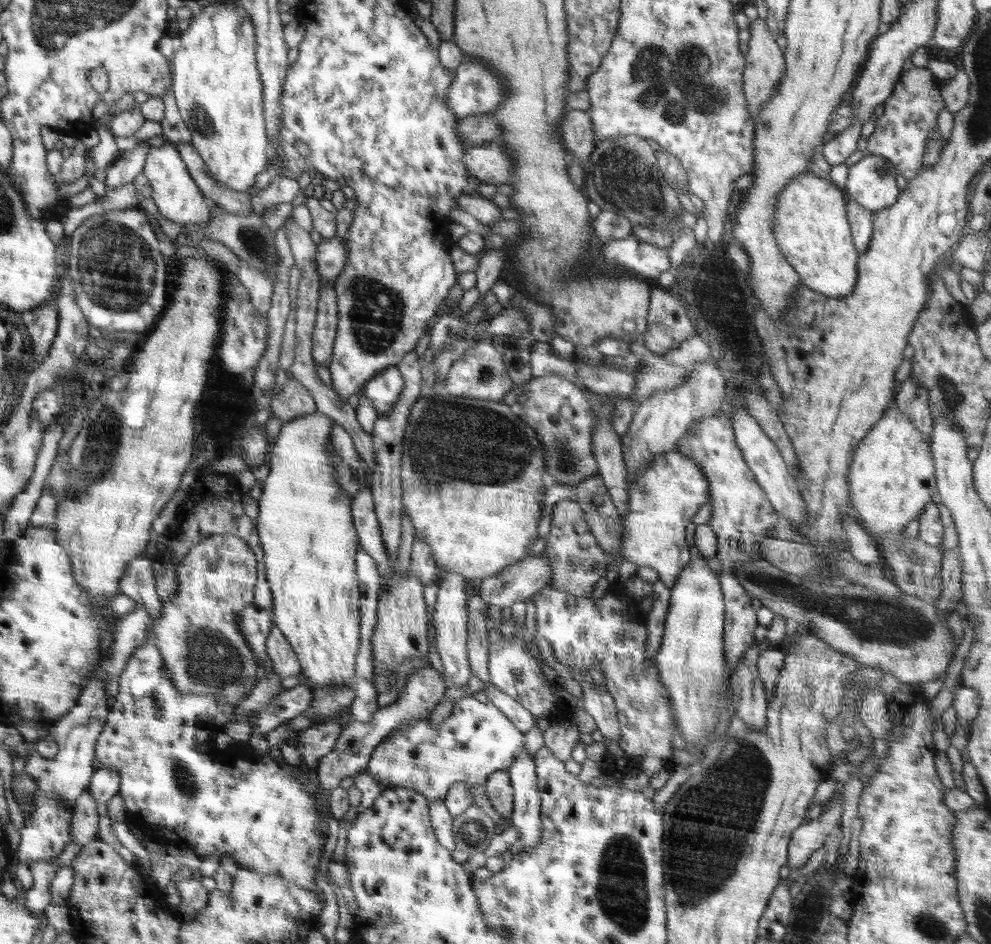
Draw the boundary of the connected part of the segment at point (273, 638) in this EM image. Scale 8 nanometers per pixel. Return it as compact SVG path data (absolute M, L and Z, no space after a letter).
M275 624L270 629L265 646L267 647L267 657L272 661L273 671L278 673L280 678L301 675L302 667L300 667L298 656L294 654L288 640Z

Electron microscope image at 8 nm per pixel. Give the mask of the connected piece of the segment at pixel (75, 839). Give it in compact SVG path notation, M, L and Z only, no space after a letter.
M82 791L76 806L72 808L72 824L70 824L70 844L75 844L77 849L96 841L98 832L98 811L95 808L95 800L90 791Z

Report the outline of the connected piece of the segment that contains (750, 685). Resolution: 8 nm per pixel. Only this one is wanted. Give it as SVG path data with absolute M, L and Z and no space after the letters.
M755 643L744 652L744 658L736 666L734 679L738 682L741 699L738 702L736 715L743 720L746 728L762 732L766 728L768 700L758 676L756 661L760 650Z

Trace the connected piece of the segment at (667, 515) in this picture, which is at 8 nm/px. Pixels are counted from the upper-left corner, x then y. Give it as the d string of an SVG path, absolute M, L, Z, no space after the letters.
M668 451L654 456L650 466L630 484L628 492L630 499L630 510L620 516L622 525L622 548L618 557L624 561L633 562L638 567L650 567L658 571L660 581L669 589L674 586L680 571L690 560L690 546L686 542L686 526L690 524L696 512L701 506L709 502L710 494L708 491L708 481L706 475L700 471L694 459L680 451Z

